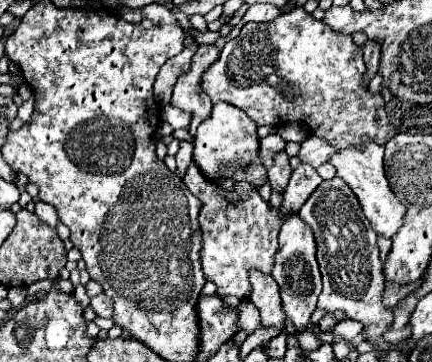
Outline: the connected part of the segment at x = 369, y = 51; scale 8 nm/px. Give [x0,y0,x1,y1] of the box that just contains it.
[363,40,381,83]

